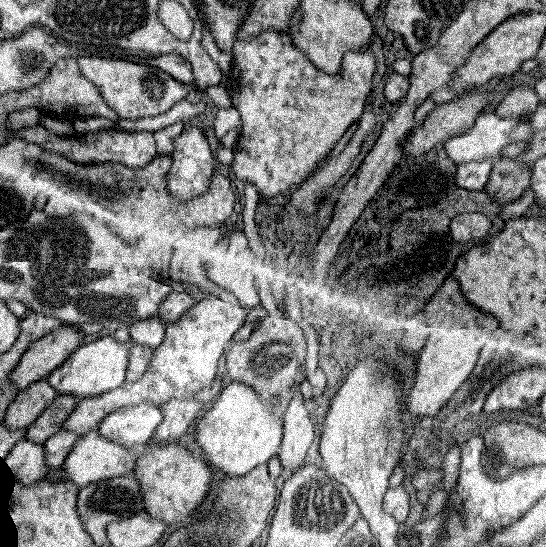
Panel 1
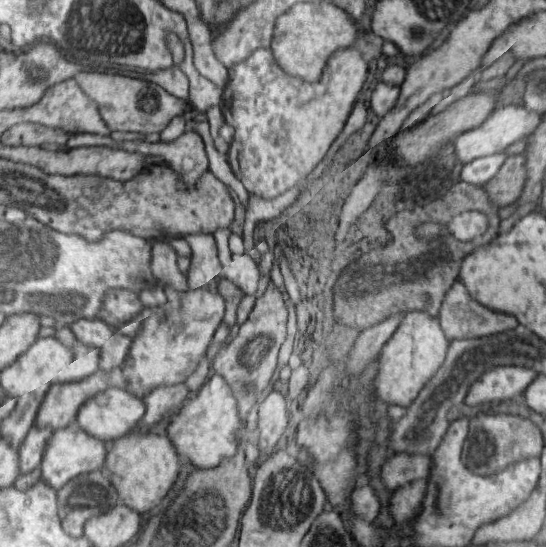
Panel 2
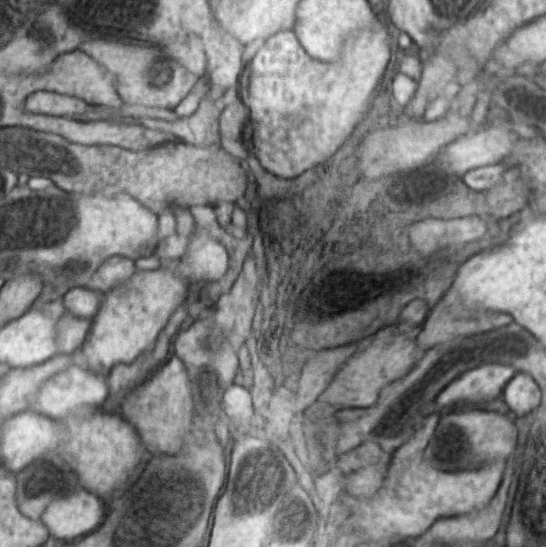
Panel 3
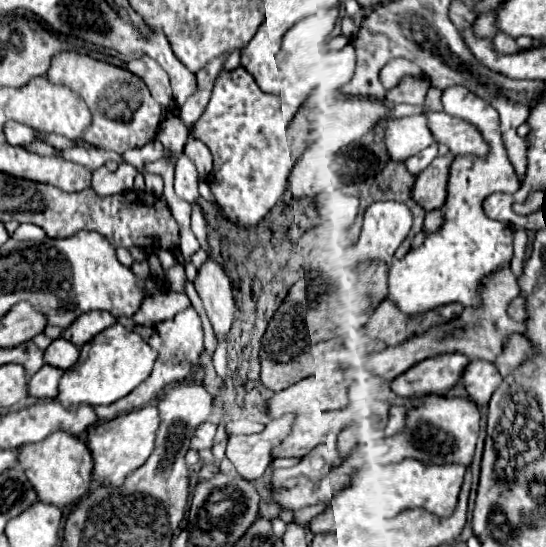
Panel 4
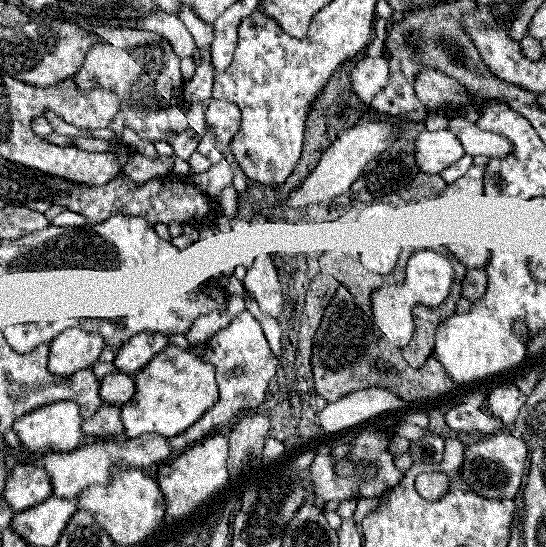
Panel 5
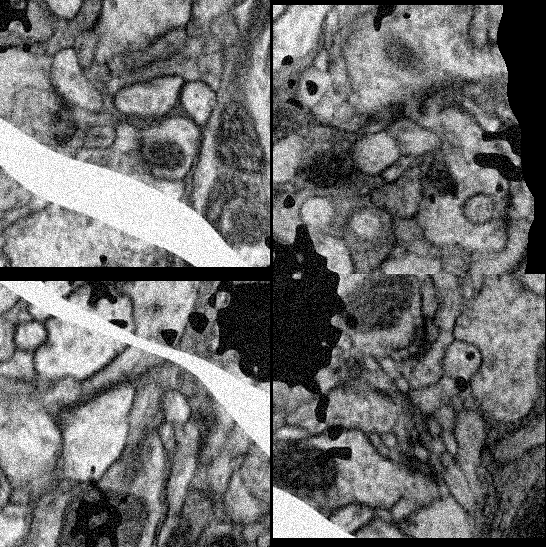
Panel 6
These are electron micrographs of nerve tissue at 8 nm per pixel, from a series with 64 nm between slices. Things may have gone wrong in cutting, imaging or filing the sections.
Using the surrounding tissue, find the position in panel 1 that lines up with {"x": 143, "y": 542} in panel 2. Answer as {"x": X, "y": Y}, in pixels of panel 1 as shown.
{"x": 163, "y": 546}

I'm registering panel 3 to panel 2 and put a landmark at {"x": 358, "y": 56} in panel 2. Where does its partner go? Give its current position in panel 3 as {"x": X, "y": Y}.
{"x": 379, "y": 46}

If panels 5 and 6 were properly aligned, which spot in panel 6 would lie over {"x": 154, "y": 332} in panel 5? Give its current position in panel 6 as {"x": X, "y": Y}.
{"x": 362, "y": 504}

